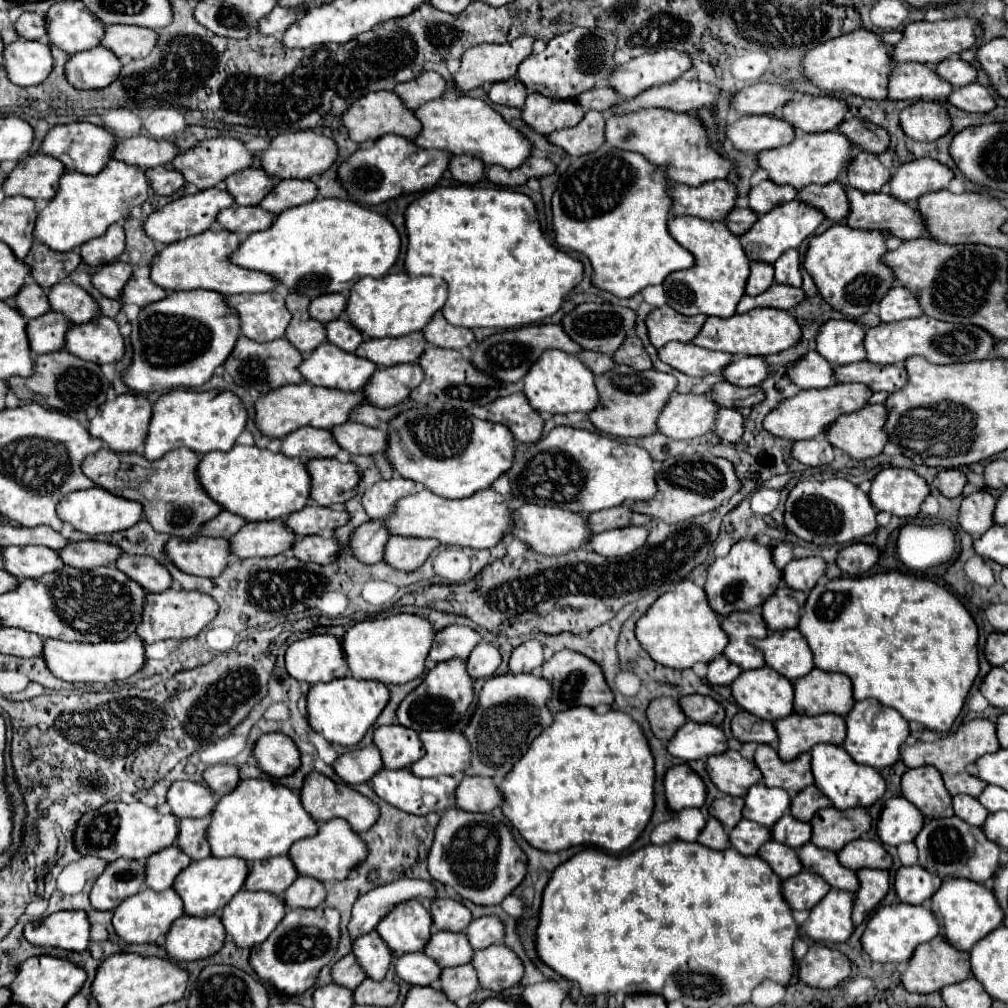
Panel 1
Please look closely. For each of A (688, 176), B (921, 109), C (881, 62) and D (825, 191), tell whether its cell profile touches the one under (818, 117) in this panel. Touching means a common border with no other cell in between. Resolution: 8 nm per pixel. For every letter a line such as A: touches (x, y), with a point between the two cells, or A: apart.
A: apart
B: apart
C: touches (831, 93)
D: apart

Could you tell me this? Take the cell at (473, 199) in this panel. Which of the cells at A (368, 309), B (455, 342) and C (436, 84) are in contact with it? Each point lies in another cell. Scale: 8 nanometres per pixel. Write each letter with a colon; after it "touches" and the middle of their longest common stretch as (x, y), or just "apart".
A: touches (438, 277)
B: touches (451, 323)
C: apart

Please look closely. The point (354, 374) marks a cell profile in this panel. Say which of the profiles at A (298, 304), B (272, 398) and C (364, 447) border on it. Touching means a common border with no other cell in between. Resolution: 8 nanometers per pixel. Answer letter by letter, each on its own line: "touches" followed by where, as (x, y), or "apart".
A: touches (315, 349)
B: touches (332, 388)
C: apart

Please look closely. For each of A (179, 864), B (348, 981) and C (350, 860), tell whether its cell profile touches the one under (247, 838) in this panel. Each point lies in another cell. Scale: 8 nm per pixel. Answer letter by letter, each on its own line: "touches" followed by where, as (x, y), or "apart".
A: apart
B: apart
C: touches (303, 838)

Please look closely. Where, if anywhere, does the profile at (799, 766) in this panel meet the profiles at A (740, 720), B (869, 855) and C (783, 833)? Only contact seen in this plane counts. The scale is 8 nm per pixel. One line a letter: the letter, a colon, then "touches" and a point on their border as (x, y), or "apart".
A: touches (767, 744)
B: apart
C: apart

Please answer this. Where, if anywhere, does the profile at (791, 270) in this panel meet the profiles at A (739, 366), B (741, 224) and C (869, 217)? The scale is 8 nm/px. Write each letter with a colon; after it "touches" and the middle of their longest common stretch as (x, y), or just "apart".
A: apart
B: apart
C: apart

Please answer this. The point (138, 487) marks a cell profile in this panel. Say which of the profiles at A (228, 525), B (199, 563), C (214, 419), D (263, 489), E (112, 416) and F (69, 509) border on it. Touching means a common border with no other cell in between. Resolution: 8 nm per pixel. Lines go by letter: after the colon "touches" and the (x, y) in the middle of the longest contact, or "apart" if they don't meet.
A: touches (208, 521)
B: touches (184, 539)
C: touches (170, 451)
D: touches (204, 487)
E: touches (121, 451)
F: touches (123, 497)

